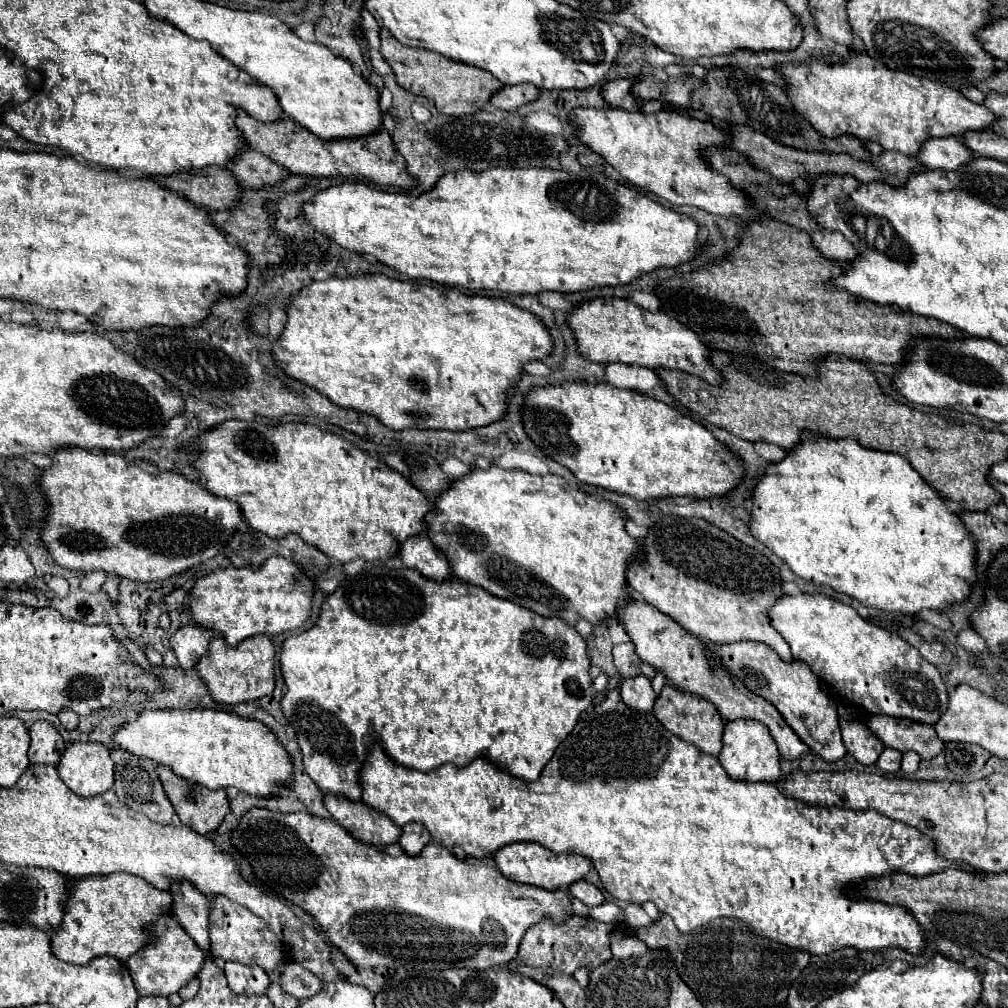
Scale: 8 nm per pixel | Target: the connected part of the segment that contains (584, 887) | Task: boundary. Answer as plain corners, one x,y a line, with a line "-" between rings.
577,880
575,884
571,884
569,892
575,898
579,898
583,904
587,904
587,906
597,906
597,904
601,904
605,900
603,894
601,894
601,890
597,886
585,882
585,880

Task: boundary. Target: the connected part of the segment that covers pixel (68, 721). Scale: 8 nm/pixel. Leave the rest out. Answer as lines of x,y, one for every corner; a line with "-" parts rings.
61,710
59,720
61,720
61,724
63,724
67,730
77,728
77,724
79,724
79,716
77,716
73,710

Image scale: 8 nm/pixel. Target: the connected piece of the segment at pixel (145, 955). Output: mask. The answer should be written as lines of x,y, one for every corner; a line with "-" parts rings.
175,918
157,920
153,936
157,936
157,940
153,940
153,944
145,944
145,948
141,948
137,956
129,956
125,964
141,996
169,996
179,992
199,974
205,960
205,952
197,944
193,944
193,938
177,924

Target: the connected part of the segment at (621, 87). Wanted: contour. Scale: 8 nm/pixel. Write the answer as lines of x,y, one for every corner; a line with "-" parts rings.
619,78
613,82
607,82
603,88
603,98
613,106
613,108
621,108
621,110
633,110
639,112
641,108
641,98
635,98
633,92
633,80
629,78

